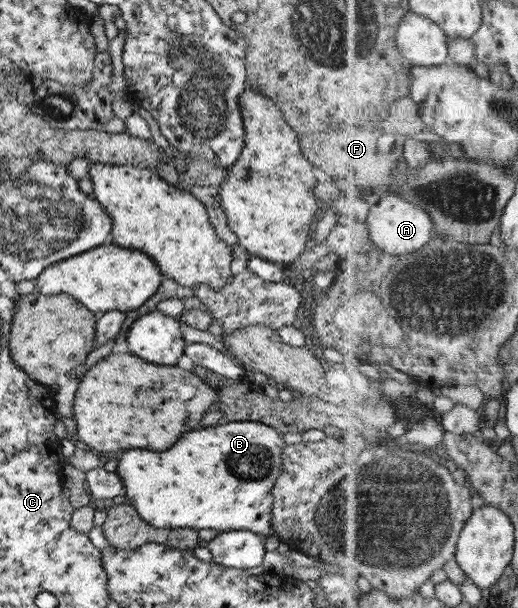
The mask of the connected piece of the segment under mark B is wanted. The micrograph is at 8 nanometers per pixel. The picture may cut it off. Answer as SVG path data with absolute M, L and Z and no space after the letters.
M238 421L227 422L218 426L210 426L204 430L194 430L190 434L184 434L172 448L164 450L164 452L148 452L148 450L138 450L138 448L130 448L126 450L116 466L116 474L122 486L124 486L123 494L130 506L138 512L138 516L142 520L146 520L148 524L156 529L192 529L192 530L218 530L218 532L248 530L261 537L277 538L272 529L271 521L271 506L272 506L272 493L274 481L277 479L281 467L281 448L284 442L281 439L280 433L276 432L273 428L266 426L260 422Z

